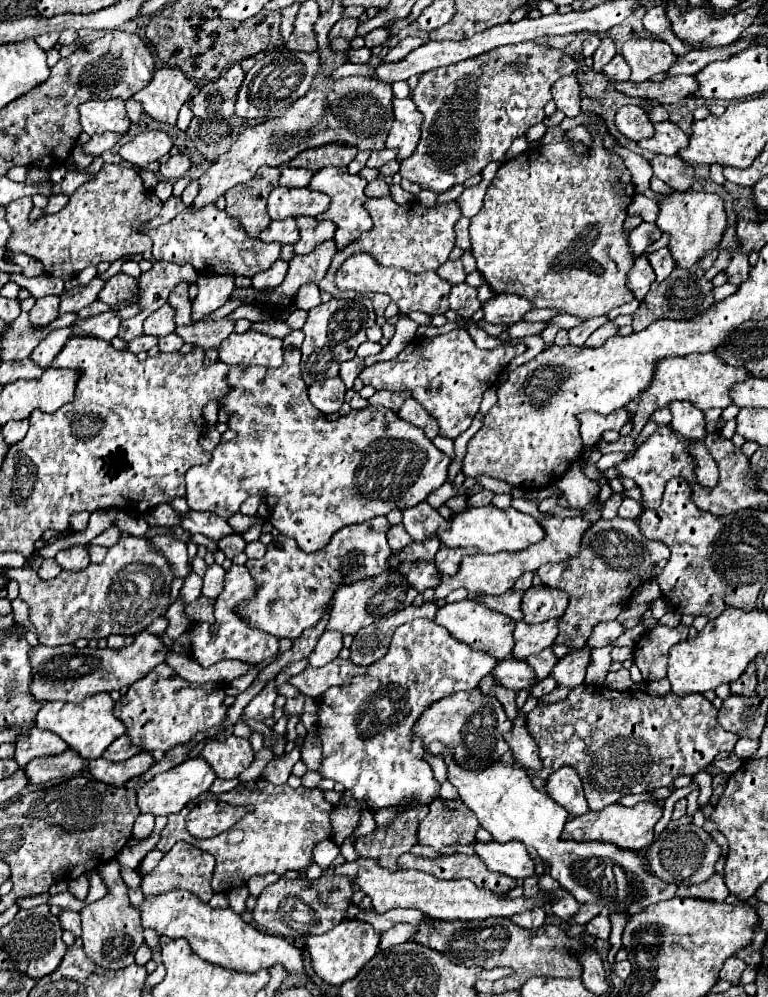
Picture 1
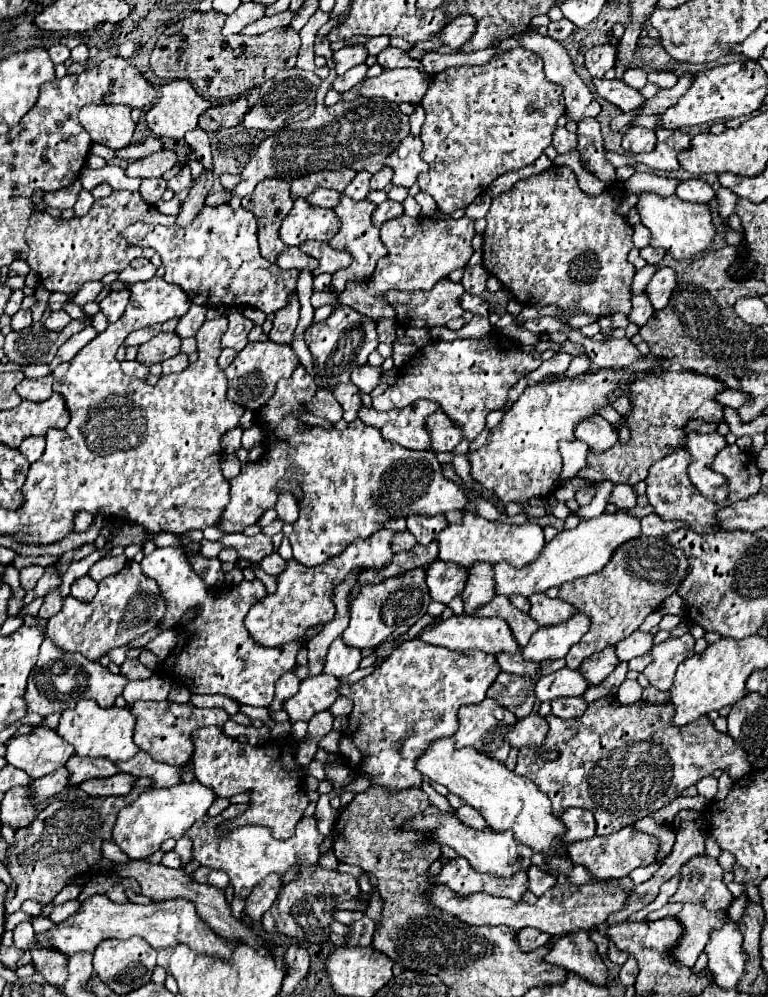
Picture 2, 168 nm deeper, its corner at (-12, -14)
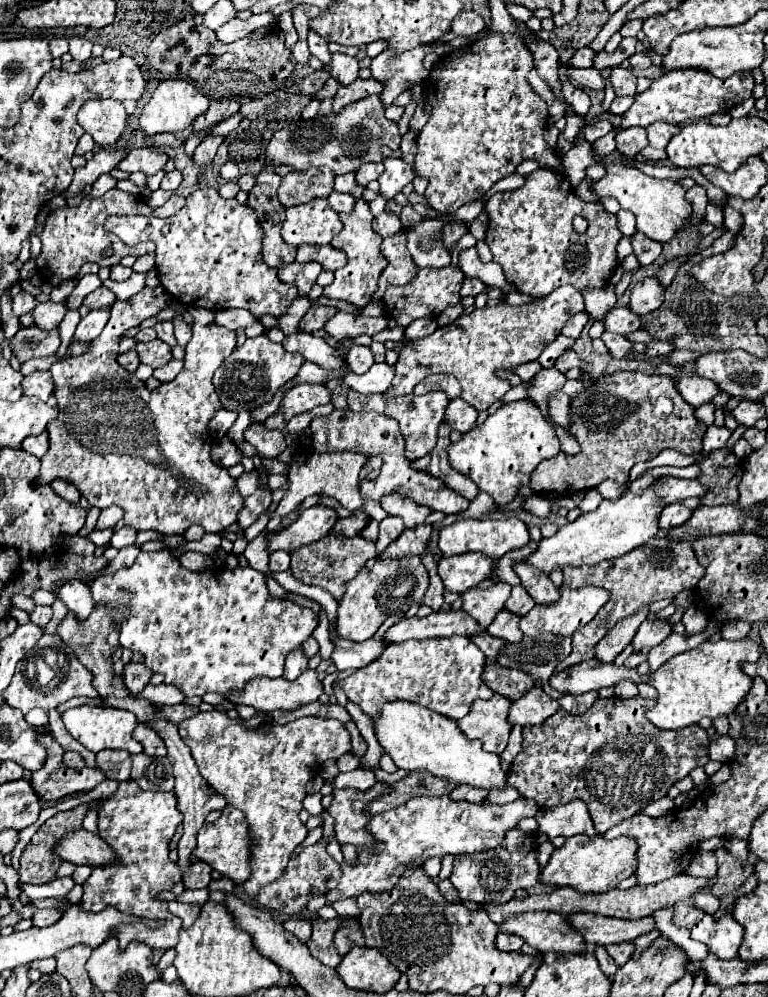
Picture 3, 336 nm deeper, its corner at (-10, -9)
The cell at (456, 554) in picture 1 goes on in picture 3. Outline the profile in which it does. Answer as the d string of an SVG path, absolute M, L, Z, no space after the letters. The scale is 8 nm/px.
M497 581L487 589L473 587L461 595L463 611L467 611L481 627L489 627L495 615L503 609L509 593L511 593L511 585L503 581Z

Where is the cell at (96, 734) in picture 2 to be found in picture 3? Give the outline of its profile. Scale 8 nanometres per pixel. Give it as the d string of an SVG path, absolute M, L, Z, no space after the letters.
M81 705L75 709L65 711L63 723L67 731L89 751L99 753L101 749L125 749L129 753L141 753L143 747L131 737L133 729L137 725L137 717L131 711L123 709L113 709L113 707L91 707L91 705Z

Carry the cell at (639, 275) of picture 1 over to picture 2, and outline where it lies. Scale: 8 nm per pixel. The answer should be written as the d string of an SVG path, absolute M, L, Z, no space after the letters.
M639 294L639 296L633 296L631 298L631 312L629 312L629 316L627 316L627 320L629 322L633 322L633 324L637 324L639 328L649 320L649 316L653 314L653 306L649 304L649 300L647 300L647 296L645 294Z

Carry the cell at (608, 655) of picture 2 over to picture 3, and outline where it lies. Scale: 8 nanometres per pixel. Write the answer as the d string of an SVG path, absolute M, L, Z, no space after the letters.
M643 607L639 613L619 621L597 645L595 645L595 659L601 663L613 663L613 659L631 643L635 631L639 625L647 619L647 607Z

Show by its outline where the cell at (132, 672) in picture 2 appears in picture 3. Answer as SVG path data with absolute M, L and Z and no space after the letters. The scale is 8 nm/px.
M129 663L125 667L125 685L131 693L139 693L151 679L151 671L143 663Z

